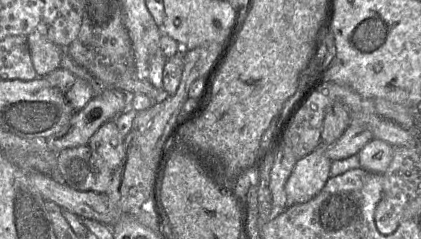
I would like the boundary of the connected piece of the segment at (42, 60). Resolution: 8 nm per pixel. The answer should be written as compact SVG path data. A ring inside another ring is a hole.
M31 32L27 35L27 40L32 65L37 77L45 77L50 72L60 68L64 52L62 47L38 32Z

